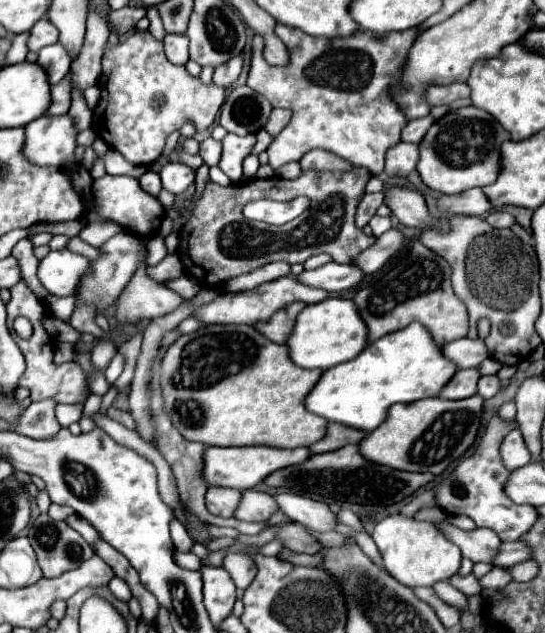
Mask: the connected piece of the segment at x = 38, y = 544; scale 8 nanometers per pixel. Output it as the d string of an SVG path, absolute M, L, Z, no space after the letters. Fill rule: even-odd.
M39 515L27 537L37 553L43 577L57 577L95 555L93 547L77 531L65 521L53 521L49 515Z

